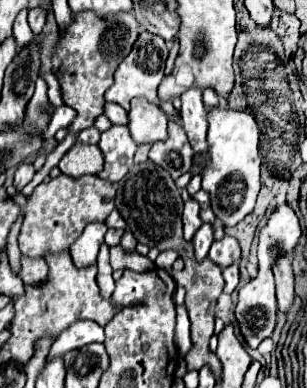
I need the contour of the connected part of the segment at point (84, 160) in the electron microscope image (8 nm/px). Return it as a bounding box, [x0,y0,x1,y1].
[59,143,103,177]

